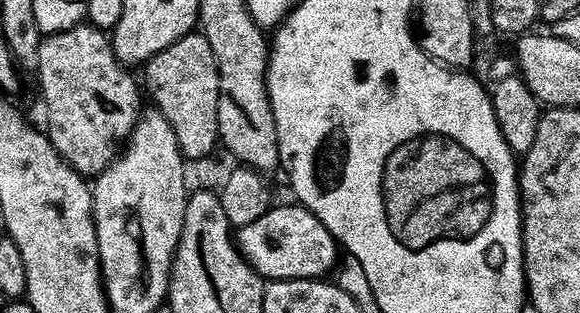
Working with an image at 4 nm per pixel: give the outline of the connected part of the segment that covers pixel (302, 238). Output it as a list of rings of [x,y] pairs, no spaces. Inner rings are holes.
[[[271,205],[264,216],[252,220],[252,224],[237,227],[236,245],[243,260],[263,280],[283,282],[289,278],[325,279],[326,273],[335,269],[340,258],[340,247],[334,237],[316,220],[312,211],[304,205]],[[335,261],[335,262],[334,262]]]

